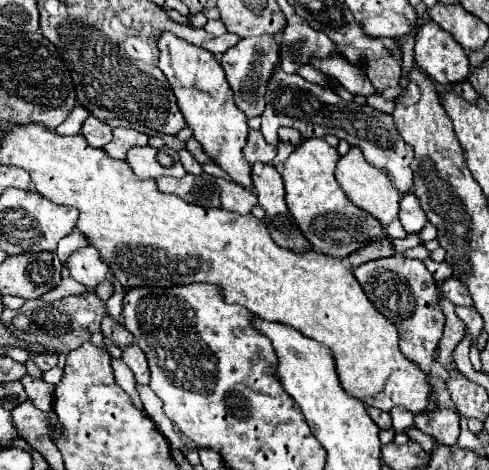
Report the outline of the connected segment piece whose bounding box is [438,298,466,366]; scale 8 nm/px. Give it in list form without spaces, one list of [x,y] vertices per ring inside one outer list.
[[[440,298],[440,308],[446,316],[446,328],[444,328],[444,336],[440,340],[440,356],[438,360],[442,364],[448,364],[452,362],[452,352],[456,348],[456,344],[462,340],[464,332],[466,332],[466,324],[454,314],[454,304],[446,298]]]

